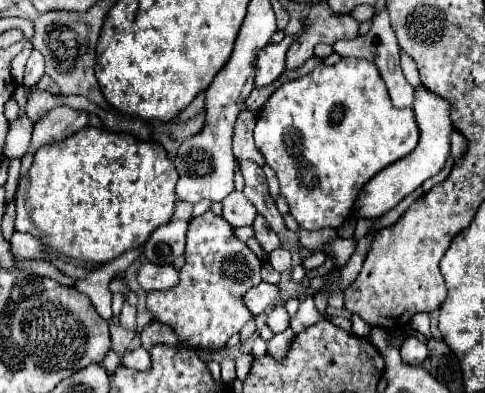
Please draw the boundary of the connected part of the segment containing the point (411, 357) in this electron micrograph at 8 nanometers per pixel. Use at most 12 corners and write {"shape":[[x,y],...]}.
{"shape":[[417,338],[401,344],[401,360],[421,366],[427,358],[427,346]]}

